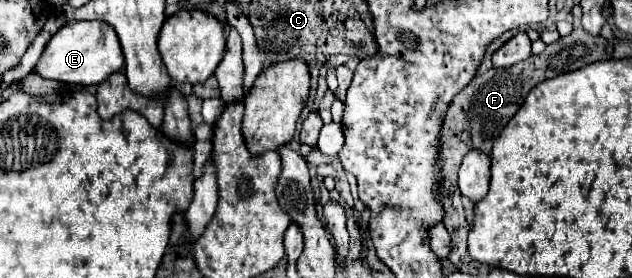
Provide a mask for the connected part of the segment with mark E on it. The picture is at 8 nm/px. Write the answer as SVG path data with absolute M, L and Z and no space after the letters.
M73 21L63 25L51 37L33 71L45 79L53 79L61 83L97 85L103 79L107 79L111 73L121 71L123 65L125 65L123 51L113 27L109 27L103 21Z

